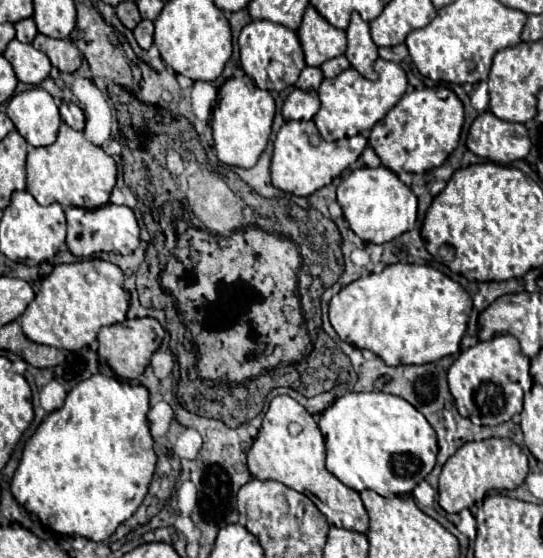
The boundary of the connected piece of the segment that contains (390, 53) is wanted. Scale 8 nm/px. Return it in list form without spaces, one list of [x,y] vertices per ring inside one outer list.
[[[397,44],[397,46],[389,46],[389,48],[379,48],[379,56],[383,60],[391,60],[391,62],[401,62],[407,56],[407,46],[405,44]]]

